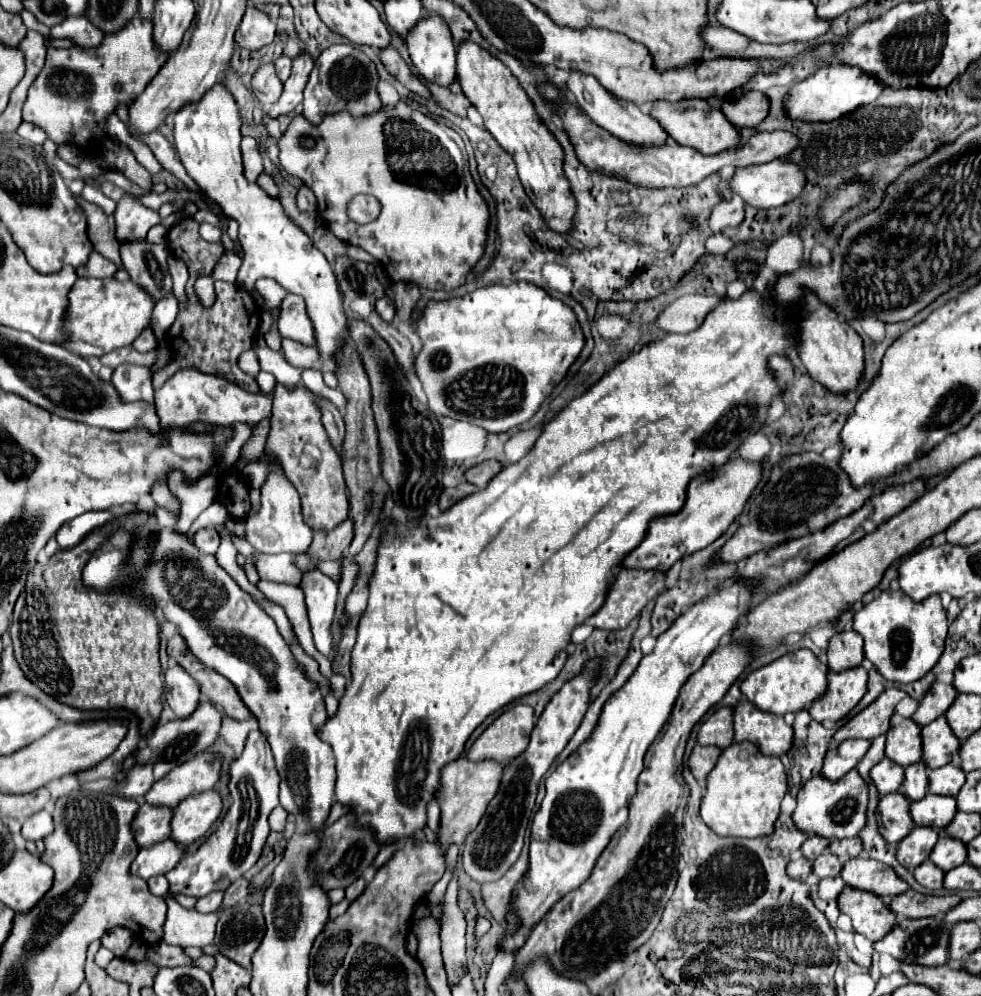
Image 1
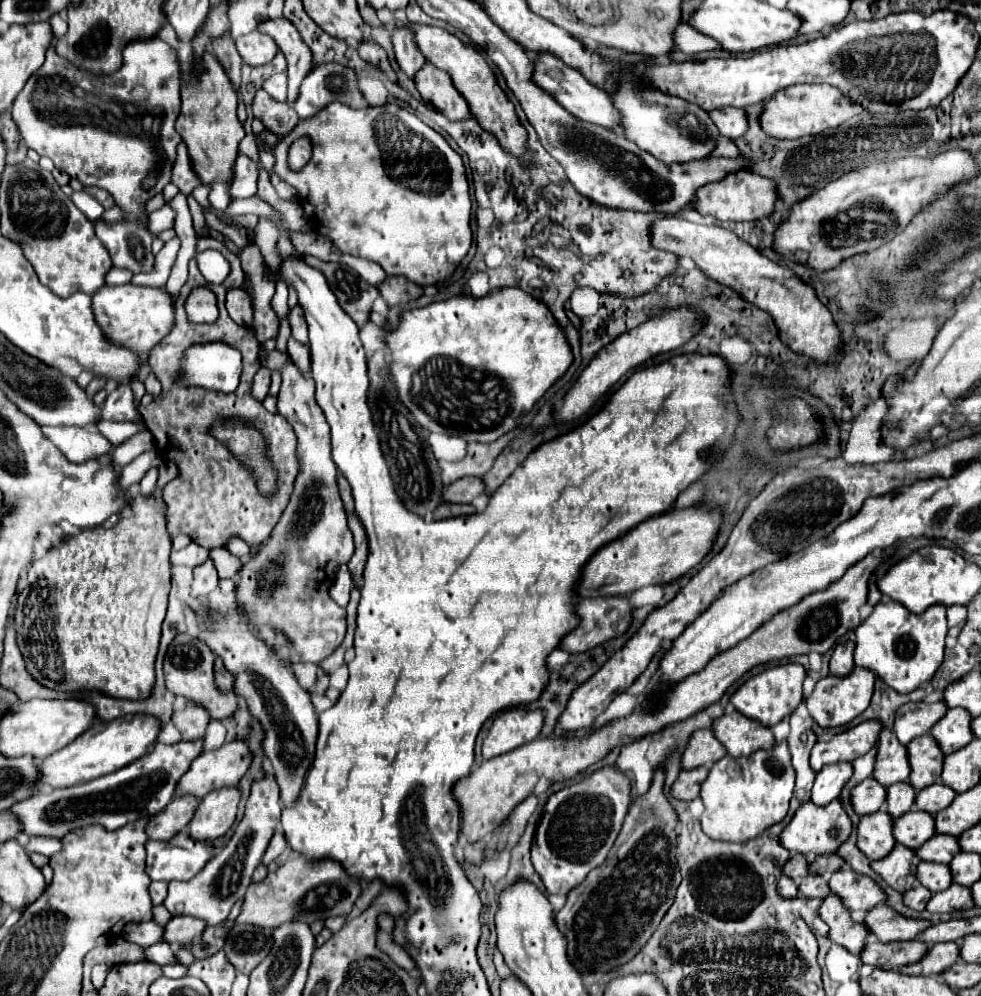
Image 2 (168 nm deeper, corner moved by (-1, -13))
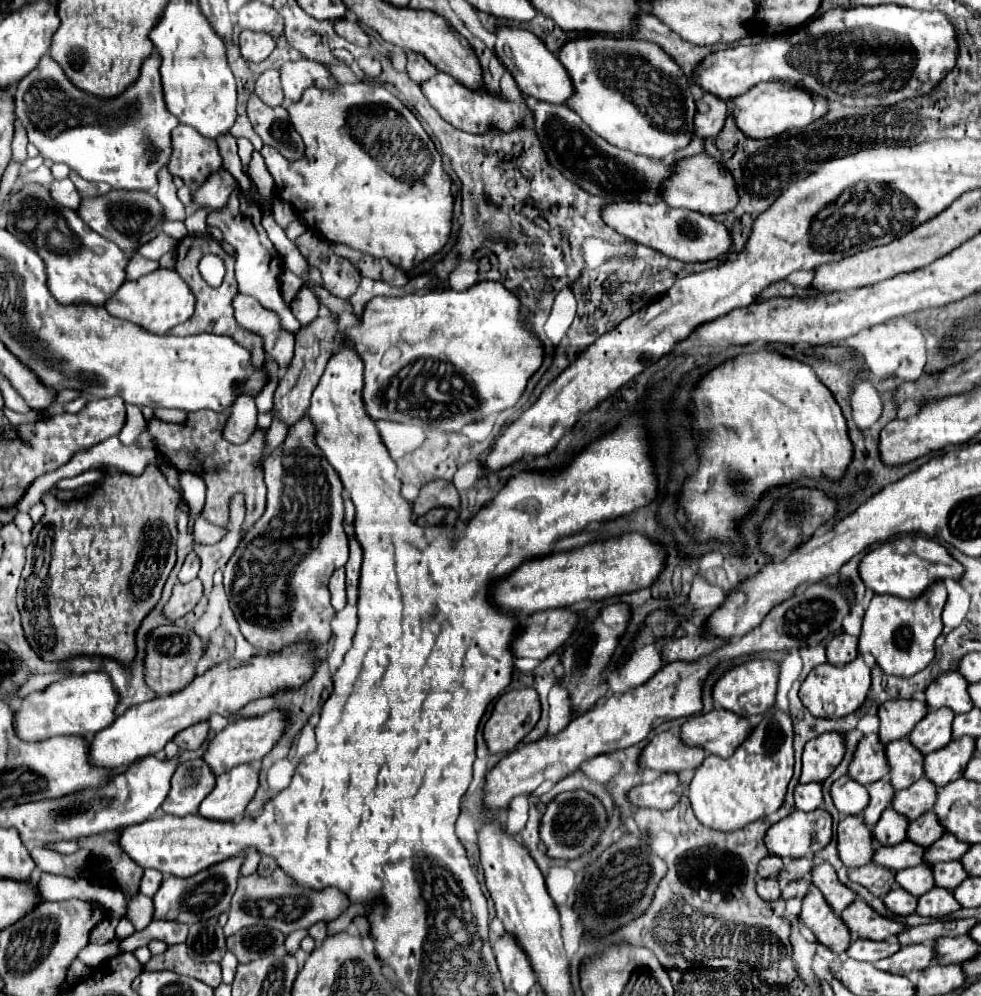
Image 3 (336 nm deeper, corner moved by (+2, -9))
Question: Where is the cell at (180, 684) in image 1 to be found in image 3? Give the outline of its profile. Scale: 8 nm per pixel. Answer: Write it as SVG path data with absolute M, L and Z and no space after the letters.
M198 722L198 724L190 726L188 730L178 732L176 738L174 738L174 742L178 744L180 750L198 750L206 742L208 730L210 730L208 722Z

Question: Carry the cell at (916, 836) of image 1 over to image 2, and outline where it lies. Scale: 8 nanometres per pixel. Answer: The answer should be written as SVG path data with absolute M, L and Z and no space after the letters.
M897 844L889 856L885 856L883 860L871 862L871 868L877 874L881 874L883 880L891 888L895 888L899 892L907 892L917 882L917 864L919 862L921 860L917 858L917 854L913 854L913 850Z

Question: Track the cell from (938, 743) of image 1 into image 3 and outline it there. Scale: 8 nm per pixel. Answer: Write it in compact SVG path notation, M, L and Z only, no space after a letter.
M908 738L888 742L886 760L890 766L890 784L896 790L912 786L912 782L922 778L924 756L910 744Z

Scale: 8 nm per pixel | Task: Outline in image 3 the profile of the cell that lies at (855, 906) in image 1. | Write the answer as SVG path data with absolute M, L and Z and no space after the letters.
M810 886L802 900L800 920L814 932L816 940L824 944L830 952L840 954L850 946L850 932L844 922L830 910L820 890Z

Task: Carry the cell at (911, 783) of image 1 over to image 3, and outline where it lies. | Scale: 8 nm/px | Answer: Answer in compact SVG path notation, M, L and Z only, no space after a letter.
M880 778L878 782L874 782L874 784L868 786L868 794L870 794L870 802L864 808L862 818L864 818L866 826L874 828L874 824L878 822L882 810L890 806L890 800L894 796L894 788L890 786L890 780L888 778Z

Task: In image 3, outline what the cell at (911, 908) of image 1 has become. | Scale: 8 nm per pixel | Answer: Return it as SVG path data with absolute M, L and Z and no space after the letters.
M856 900L850 904L842 914L842 922L848 926L848 930L860 938L870 938L870 940L888 940L894 938L904 926L900 922L894 922L890 918L884 918L876 914L866 902Z

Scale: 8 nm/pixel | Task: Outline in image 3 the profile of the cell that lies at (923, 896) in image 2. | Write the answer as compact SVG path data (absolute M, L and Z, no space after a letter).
M894 888L894 890L890 890L890 894L884 896L886 908L888 908L890 912L898 914L898 916L914 914L916 902L918 902L918 898L914 898L912 894L908 894L908 892L902 890L902 888Z

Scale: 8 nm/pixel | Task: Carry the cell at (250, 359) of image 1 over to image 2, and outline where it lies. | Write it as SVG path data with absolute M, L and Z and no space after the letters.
M261 366L261 368L257 370L257 374L255 374L255 378L253 378L251 394L253 394L253 398L259 400L259 402L263 402L263 398L265 398L267 392L269 392L269 382L271 382L269 376L271 376L271 372Z

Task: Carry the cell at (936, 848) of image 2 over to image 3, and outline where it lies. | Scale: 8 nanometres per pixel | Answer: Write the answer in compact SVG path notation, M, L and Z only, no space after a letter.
M900 842L898 846L880 846L872 854L872 862L888 870L904 870L922 864L924 848L912 842Z

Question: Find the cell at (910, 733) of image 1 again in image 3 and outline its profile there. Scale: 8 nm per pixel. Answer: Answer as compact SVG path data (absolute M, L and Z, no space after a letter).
M866 734L856 746L852 762L848 766L848 776L862 786L870 786L888 774L888 762L884 744L878 740L878 734Z

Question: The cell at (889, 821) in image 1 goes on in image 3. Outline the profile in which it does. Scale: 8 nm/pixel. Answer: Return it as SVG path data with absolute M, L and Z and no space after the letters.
M846 816L844 820L840 820L836 840L838 840L838 856L842 858L842 864L848 870L864 866L872 860L874 844L870 828L862 822L860 816Z

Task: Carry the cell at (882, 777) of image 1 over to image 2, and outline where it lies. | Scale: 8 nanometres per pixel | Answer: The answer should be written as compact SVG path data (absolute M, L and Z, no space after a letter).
M873 776L863 780L859 786L853 788L851 792L851 802L853 808L859 816L873 814L885 804L885 786L881 786Z

